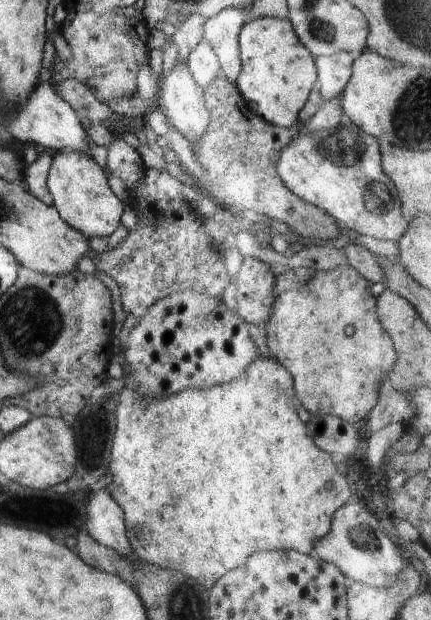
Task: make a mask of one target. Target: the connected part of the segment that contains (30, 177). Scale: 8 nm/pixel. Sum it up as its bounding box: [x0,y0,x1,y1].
[24,150,54,206]

